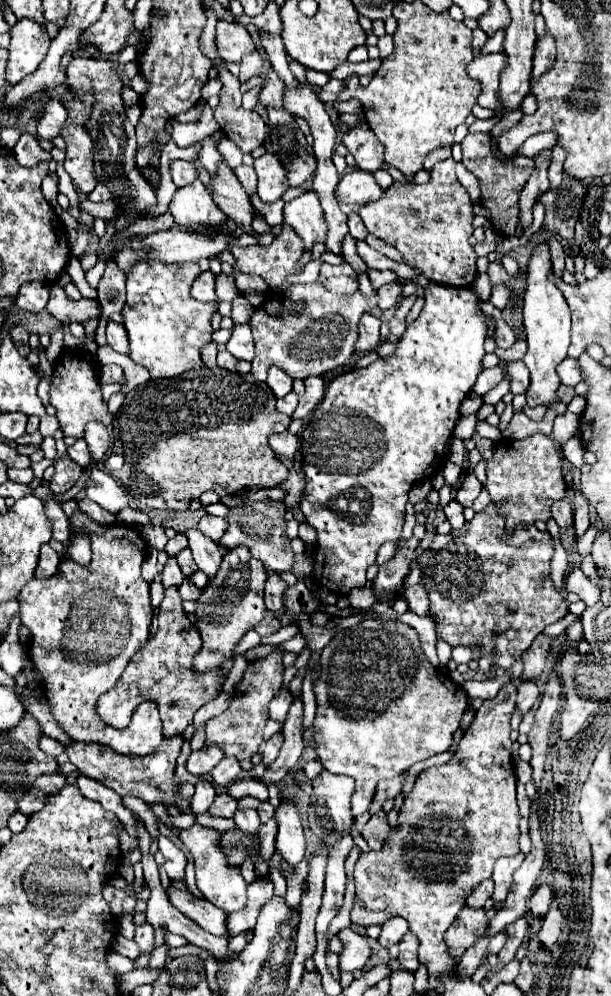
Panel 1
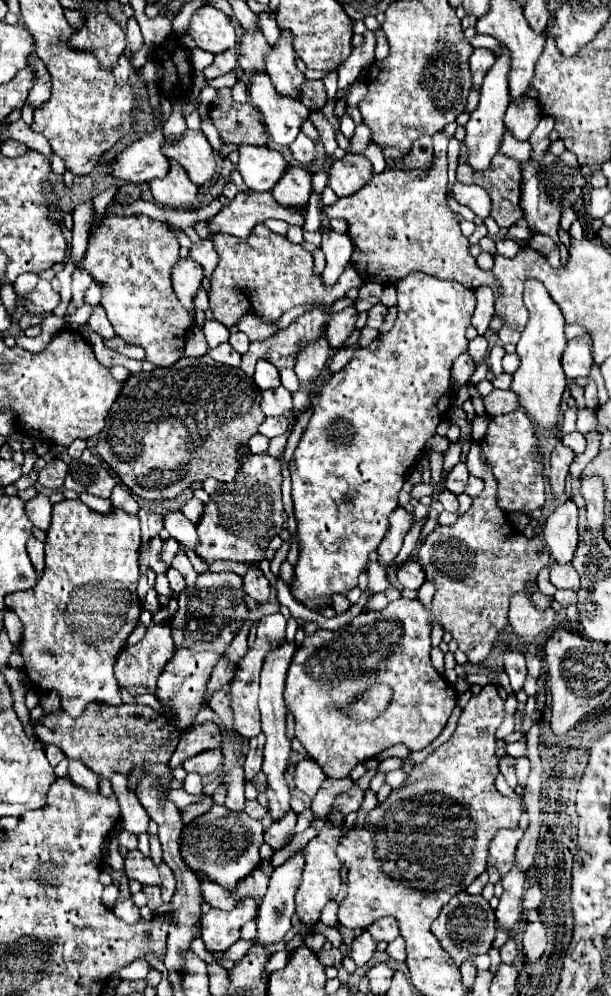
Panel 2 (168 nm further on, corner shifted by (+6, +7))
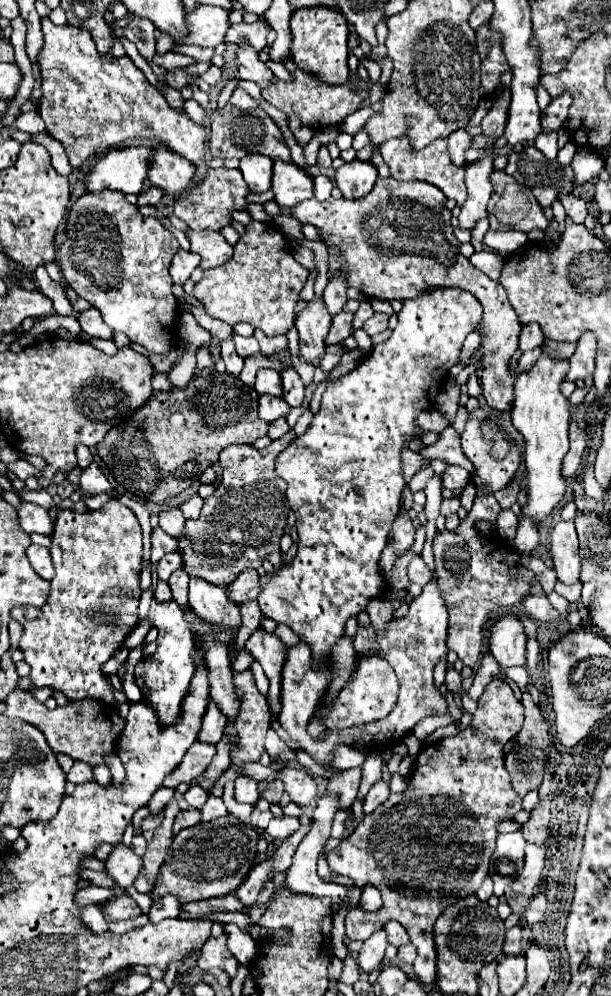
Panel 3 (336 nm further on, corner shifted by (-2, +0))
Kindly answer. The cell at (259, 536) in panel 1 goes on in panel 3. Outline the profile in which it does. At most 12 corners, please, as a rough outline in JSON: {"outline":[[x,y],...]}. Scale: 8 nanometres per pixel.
{"outline":[[270,446],[220,452],[186,520],[184,572],[228,586],[278,552],[286,484]]}

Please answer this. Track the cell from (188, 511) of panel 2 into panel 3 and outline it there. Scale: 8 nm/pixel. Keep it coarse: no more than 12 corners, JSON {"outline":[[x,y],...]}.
{"outline":[[192,494],[178,508],[186,518],[198,518],[202,498]]}

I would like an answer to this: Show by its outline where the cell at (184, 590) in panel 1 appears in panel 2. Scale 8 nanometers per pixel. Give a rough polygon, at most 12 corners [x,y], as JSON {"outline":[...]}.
{"outline":[[168,569],[166,577],[174,593],[186,587],[184,577],[176,569]]}

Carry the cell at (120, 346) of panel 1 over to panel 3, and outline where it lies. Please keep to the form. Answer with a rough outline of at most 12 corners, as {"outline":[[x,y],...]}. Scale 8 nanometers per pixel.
{"outline":[[88,308],[78,314],[82,332],[92,338],[112,338],[100,310]]}

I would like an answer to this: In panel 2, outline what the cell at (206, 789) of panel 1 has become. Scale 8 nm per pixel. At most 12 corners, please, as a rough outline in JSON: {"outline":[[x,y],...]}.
{"outline":[[188,773],[184,779],[184,791],[200,795],[202,777],[198,773]]}

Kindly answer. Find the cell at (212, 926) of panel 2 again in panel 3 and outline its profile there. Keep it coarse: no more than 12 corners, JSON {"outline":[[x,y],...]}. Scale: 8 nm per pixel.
{"outline":[[224,934],[208,938],[196,964],[236,976],[238,960],[228,952]]}

